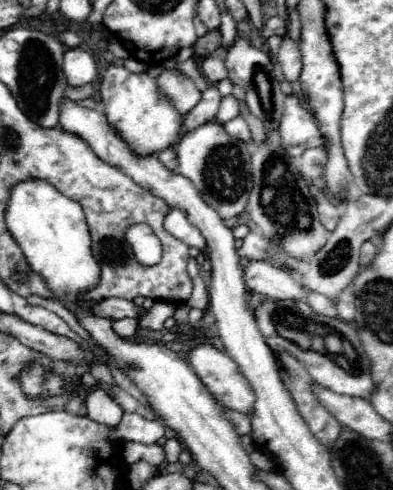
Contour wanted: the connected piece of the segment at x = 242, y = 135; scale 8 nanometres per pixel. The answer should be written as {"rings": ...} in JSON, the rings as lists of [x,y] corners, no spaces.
{"rings":[[[236,117],[236,119],[228,121],[224,125],[224,131],[230,137],[236,137],[238,141],[244,141],[246,145],[252,145],[252,133],[250,133],[250,129],[248,129],[248,125],[246,125],[246,121],[242,117]]]}

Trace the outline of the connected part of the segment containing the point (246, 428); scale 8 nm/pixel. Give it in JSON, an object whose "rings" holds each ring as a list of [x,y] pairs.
{"rings":[[[226,411],[226,415],[232,419],[232,423],[236,425],[236,431],[240,435],[248,435],[252,431],[252,423],[250,423],[250,417],[248,415],[236,413],[236,411]]]}

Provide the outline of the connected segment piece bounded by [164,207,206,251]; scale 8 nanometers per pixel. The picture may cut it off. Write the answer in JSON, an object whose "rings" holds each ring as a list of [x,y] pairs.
{"rings":[[[172,207],[170,213],[164,217],[164,229],[166,229],[170,235],[174,235],[176,239],[188,243],[190,247],[196,247],[196,249],[200,249],[200,251],[206,247],[202,233],[188,221],[186,213],[180,211],[180,209],[176,209],[176,207]]]}

